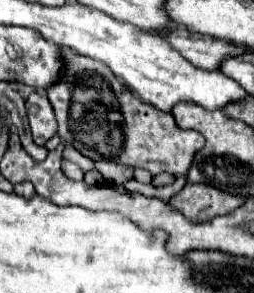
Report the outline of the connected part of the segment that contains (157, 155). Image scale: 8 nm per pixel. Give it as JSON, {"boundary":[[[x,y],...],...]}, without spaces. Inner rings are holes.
{"boundary":[[[61,47],[61,55],[65,59],[63,73],[57,83],[47,87],[47,99],[53,105],[59,121],[57,135],[63,141],[93,161],[125,163],[147,169],[153,175],[161,171],[175,177],[187,175],[193,153],[205,145],[199,131],[181,129],[171,113],[141,101],[105,63],[83,57],[69,47]]]}

